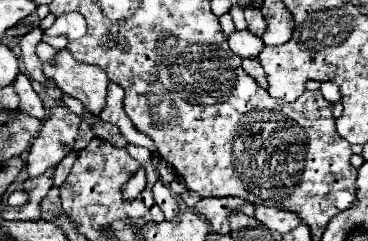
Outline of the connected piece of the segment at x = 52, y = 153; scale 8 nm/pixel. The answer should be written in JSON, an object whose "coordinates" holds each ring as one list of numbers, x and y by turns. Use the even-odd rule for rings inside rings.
{"coordinates":[[65,105,51,109,27,157,29,177,43,175,47,169,57,167,65,155,69,155,79,133,79,123,79,117]]}

